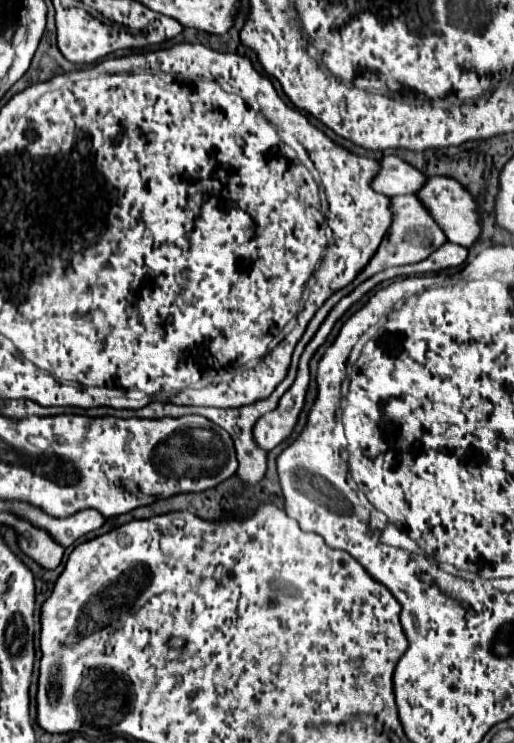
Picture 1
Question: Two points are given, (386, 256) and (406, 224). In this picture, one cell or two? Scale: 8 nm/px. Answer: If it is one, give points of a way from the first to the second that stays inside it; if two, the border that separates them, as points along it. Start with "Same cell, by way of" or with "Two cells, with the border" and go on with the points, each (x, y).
Same cell, by way of (396, 238)

